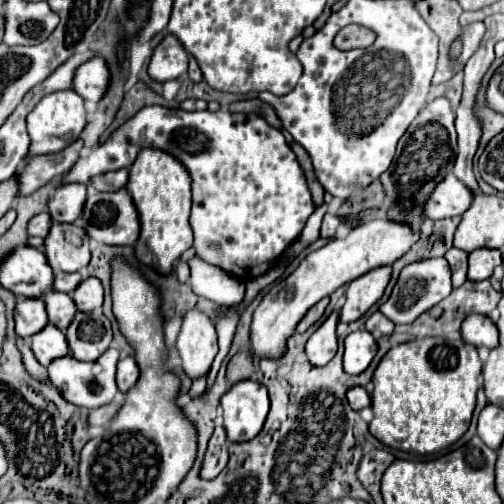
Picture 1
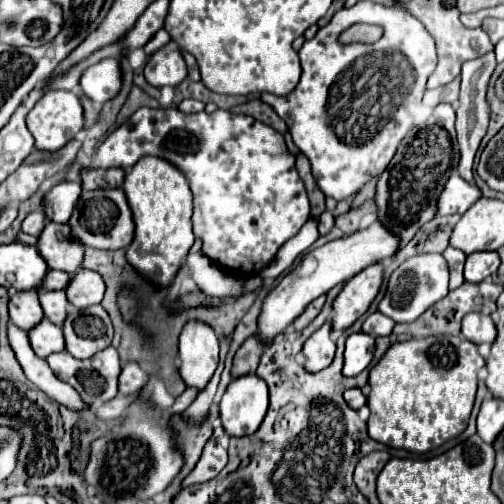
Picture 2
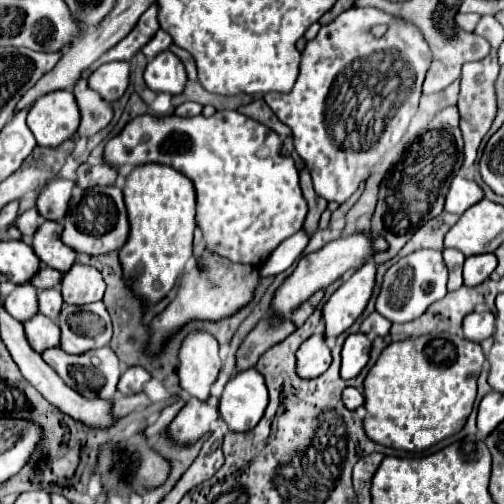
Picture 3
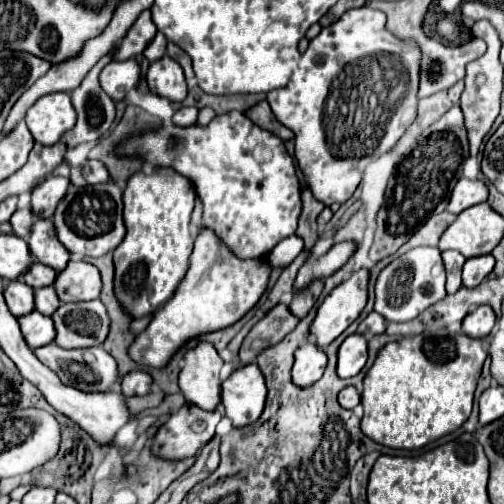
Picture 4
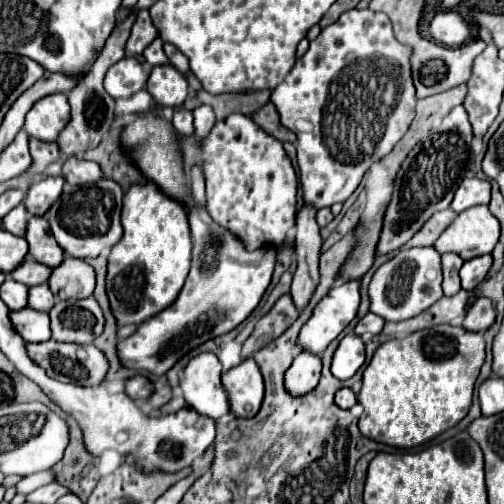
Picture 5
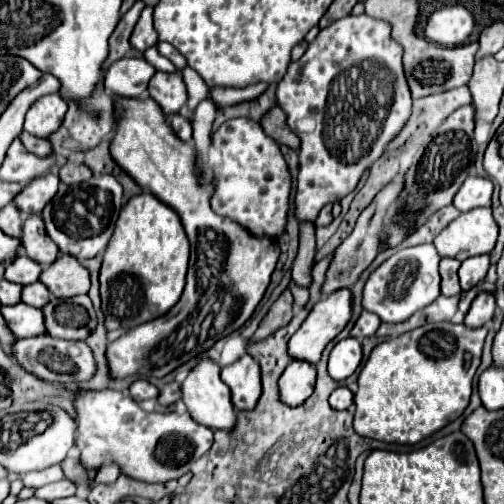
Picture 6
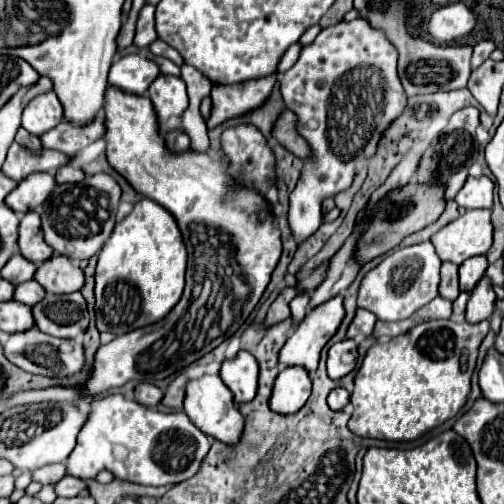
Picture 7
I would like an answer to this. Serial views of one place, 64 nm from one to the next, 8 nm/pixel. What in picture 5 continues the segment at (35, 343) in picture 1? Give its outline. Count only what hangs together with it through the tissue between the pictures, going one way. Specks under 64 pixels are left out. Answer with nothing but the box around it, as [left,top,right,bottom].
[8,308,50,342]

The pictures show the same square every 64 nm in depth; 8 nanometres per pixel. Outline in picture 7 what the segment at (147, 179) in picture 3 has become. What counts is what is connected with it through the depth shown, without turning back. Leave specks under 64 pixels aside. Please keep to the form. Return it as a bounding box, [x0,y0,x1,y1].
[94,200,188,336]

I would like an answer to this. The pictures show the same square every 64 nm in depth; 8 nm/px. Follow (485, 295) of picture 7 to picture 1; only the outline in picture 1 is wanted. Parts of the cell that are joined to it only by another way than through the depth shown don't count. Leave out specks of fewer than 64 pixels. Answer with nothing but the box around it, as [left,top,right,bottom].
[462,314,498,348]

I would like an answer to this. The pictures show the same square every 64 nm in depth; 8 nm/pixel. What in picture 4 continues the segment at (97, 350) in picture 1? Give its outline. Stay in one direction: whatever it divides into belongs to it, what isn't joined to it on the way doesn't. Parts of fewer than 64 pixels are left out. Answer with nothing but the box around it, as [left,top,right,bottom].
[52,300,108,348]

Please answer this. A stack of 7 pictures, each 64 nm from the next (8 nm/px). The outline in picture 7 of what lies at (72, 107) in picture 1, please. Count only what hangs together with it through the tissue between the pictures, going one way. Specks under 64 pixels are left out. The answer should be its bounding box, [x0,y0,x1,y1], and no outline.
[22,92,62,136]

